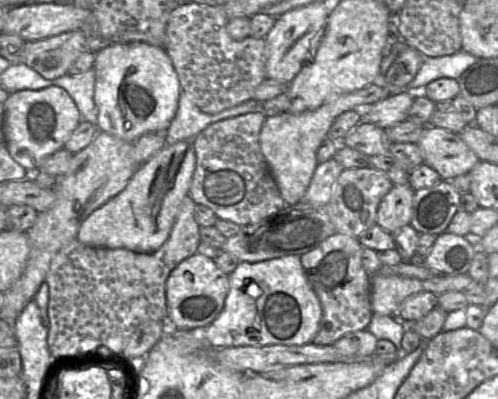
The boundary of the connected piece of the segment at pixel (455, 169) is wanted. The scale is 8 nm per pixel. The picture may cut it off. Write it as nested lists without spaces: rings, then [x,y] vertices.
[[[426,125],[417,145],[424,163],[442,178],[450,180],[468,174],[480,161],[457,133]]]

